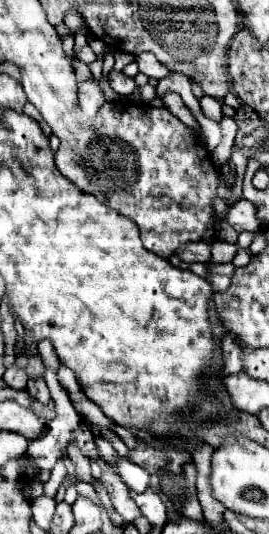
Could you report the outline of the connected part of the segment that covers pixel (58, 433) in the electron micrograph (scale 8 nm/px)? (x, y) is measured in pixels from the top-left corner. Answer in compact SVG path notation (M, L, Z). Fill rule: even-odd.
M44 366L44 380L46 380L46 386L50 388L52 400L56 402L56 418L48 424L48 432L44 434L44 438L38 438L38 440L32 440L32 442L30 442L30 446L28 446L28 456L34 460L34 464L36 464L40 470L52 470L52 466L56 464L56 460L62 458L62 448L66 448L66 444L68 444L70 440L74 440L74 442L80 446L80 450L82 450L82 454L84 454L86 458L96 458L96 460L100 462L98 452L96 452L96 446L94 446L94 440L92 440L92 432L90 432L88 426L84 426L84 422L80 420L78 412L74 410L74 406L72 406L72 402L70 402L70 398L68 398L68 392L60 386L58 376L56 376L56 370Z

